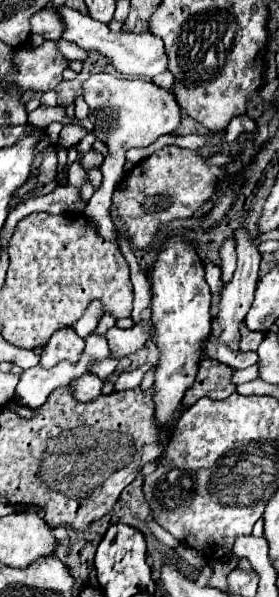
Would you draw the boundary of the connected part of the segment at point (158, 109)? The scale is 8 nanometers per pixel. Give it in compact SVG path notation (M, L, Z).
M106 72L92 74L84 84L82 84L82 96L84 102L90 106L88 118L92 120L94 126L94 136L102 140L108 148L108 154L104 156L104 162L100 166L104 182L98 192L88 202L88 208L84 210L84 216L88 222L96 228L96 232L106 238L116 242L114 236L114 224L110 220L110 206L112 206L112 194L114 186L122 180L124 176L124 162L126 162L126 152L136 146L150 146L156 142L158 136L162 134L174 134L180 126L180 106L174 98L172 92L166 88L158 88L152 82L144 80L126 80L126 78L116 78Z

